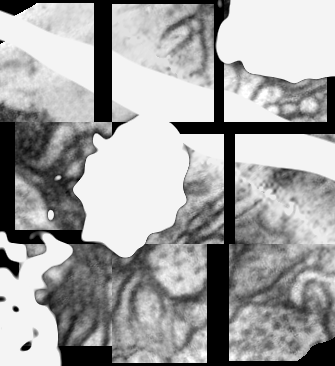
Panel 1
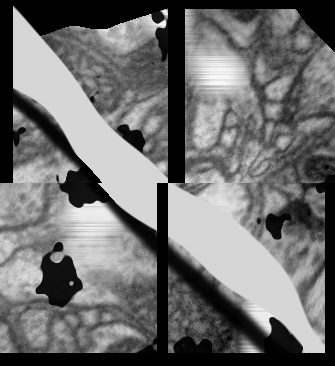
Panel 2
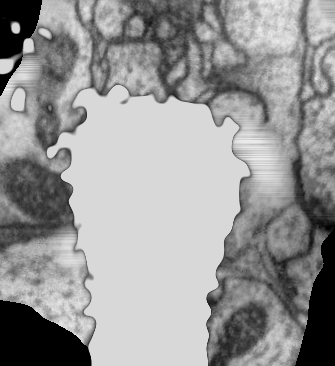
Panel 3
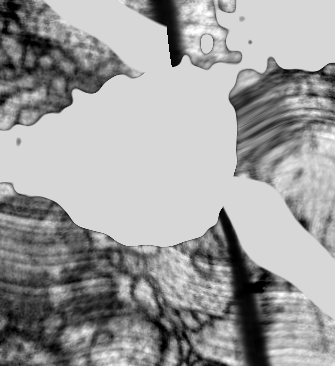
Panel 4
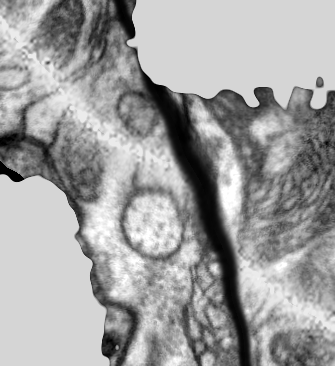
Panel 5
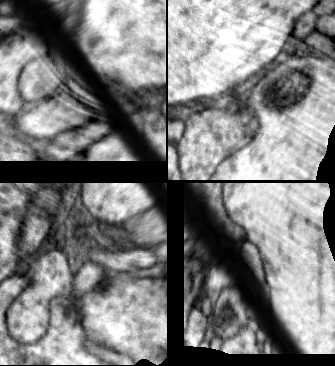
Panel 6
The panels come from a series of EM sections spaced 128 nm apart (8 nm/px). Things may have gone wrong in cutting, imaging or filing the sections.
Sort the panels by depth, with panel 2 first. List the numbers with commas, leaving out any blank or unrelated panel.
2, 5, 3, 1, 6, 4

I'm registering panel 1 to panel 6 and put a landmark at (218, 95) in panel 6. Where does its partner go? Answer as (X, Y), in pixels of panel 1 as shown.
(41, 179)

